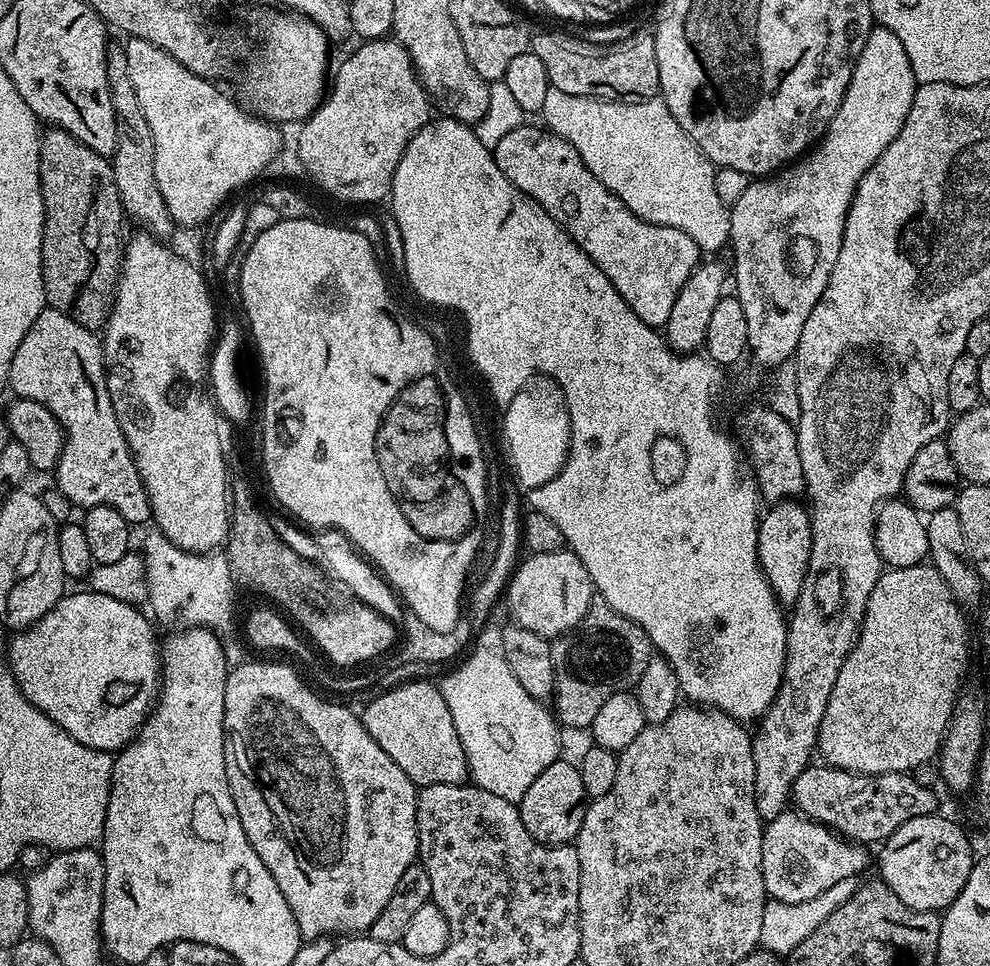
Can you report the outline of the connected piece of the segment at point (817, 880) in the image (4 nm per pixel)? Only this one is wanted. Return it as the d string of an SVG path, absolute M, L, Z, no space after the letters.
M786 810L774 819L767 821L762 838L762 878L769 897L778 902L810 902L822 894L822 890L830 890L830 886L842 882L842 878L859 877L860 871L868 864L869 849L863 844L845 840L832 829L801 816L795 810Z

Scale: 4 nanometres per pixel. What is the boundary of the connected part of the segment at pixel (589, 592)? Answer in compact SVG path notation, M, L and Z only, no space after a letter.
M570 550L550 554L532 554L527 558L528 561L525 559L517 567L506 589L506 602L508 600L508 608L512 611L513 618L516 619L513 621L519 627L534 630L539 636L545 638L555 638L573 631L583 621L580 619L587 614L588 607L592 604L592 596L594 600L592 579L586 566L582 566L580 559Z

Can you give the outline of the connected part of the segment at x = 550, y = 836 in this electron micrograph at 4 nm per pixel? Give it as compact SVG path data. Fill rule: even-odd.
M561 758L546 766L546 770L542 770L542 774L530 782L530 790L526 790L518 801L522 826L526 826L526 830L530 830L540 844L568 846L580 833L586 797L579 767L575 763L567 764L566 760Z

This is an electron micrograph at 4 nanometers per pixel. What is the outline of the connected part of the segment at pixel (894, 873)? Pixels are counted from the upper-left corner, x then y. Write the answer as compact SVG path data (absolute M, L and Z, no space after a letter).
M941 814L910 818L883 841L879 879L883 880L906 906L923 912L943 913L958 898L974 863L968 836L952 820Z

